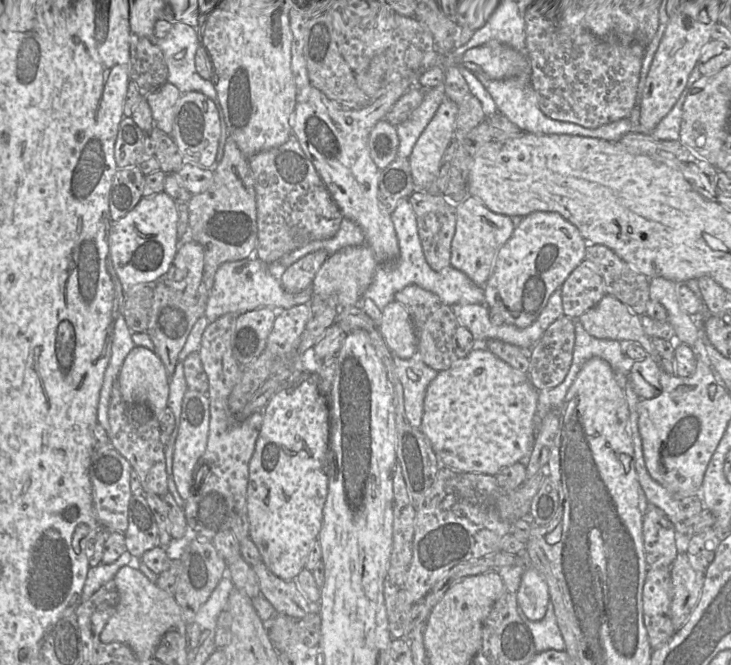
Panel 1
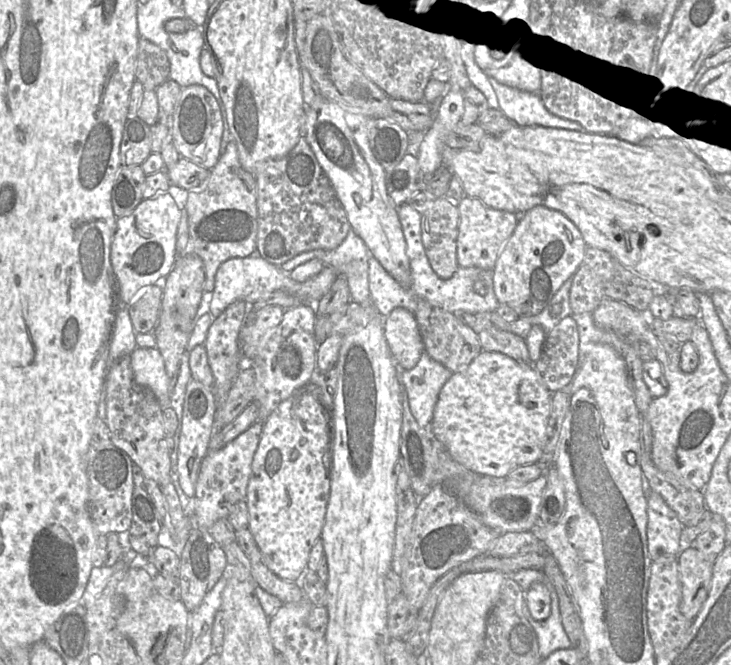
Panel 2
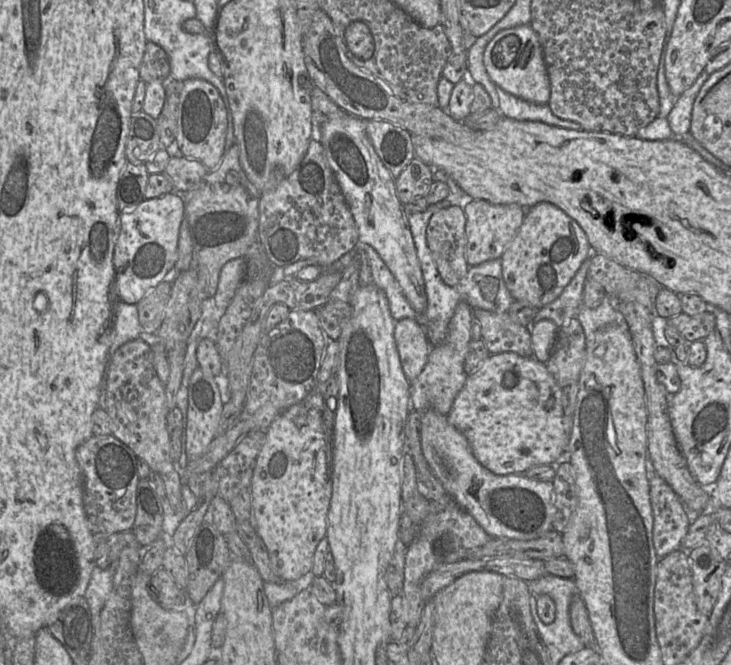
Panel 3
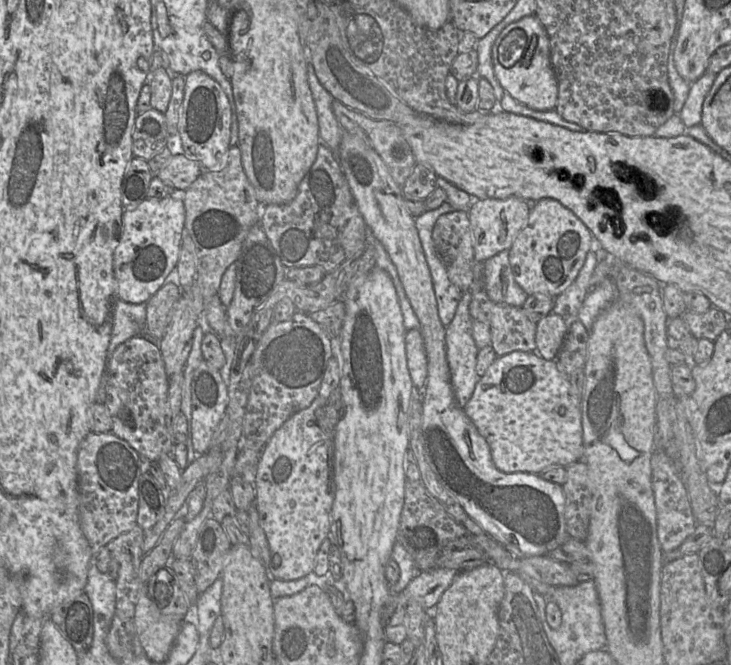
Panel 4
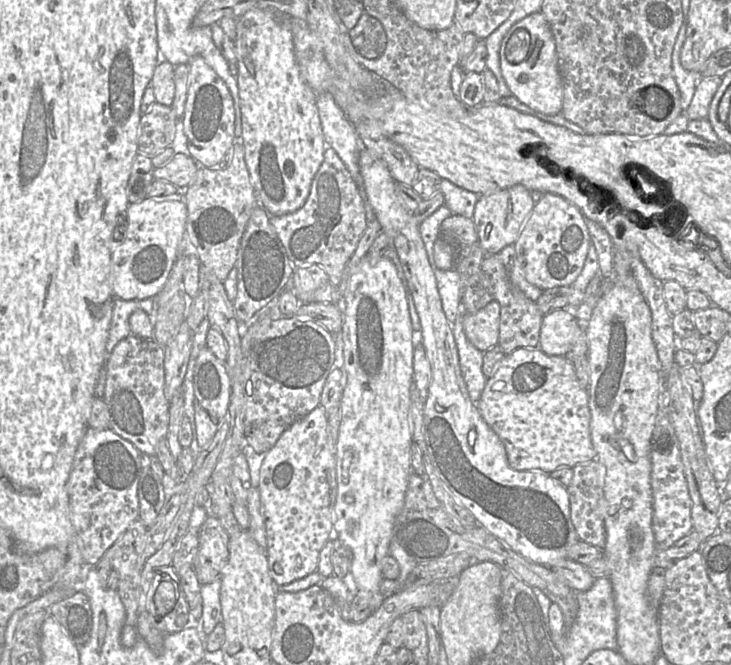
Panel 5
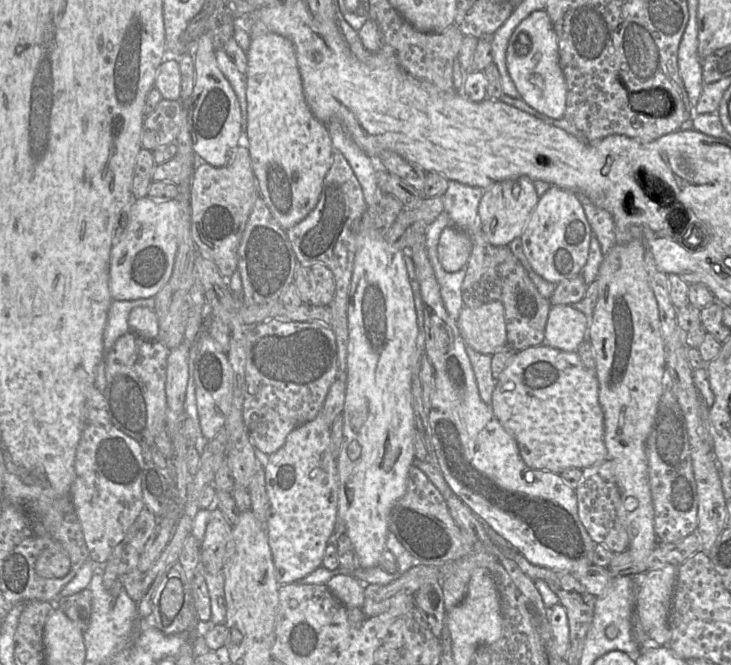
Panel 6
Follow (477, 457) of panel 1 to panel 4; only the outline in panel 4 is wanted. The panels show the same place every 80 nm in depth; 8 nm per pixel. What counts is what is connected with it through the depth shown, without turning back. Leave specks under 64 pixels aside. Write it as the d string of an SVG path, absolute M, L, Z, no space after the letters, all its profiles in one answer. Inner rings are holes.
M535 350L532 352L513 351L504 356L497 357L485 374L479 378L474 392L470 400L463 407L463 410L477 429L478 433L486 440L490 448L492 461L496 468L501 472L507 474L523 472L538 475L549 466L567 467L581 461L583 458L584 448L581 412L579 403L573 403L571 400L569 376L559 371L555 360L544 360L538 353L535 353Z

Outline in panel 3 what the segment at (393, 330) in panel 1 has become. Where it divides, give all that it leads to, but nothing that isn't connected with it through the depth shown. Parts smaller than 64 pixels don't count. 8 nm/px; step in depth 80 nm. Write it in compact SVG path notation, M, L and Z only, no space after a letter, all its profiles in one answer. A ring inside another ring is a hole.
M410 318L396 322L394 339L402 370L408 380L414 380L423 371L432 348L422 325Z

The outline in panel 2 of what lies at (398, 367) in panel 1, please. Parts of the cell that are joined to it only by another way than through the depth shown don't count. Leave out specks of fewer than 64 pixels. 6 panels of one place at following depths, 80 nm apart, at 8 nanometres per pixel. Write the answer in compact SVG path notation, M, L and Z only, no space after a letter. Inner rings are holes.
M425 351L414 368L402 372L411 412L421 427L430 428L439 393L452 374Z

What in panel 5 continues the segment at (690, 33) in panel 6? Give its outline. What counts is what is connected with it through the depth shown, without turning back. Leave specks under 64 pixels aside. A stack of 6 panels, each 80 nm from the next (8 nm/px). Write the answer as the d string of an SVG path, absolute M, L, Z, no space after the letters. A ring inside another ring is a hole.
M684 19L672 52L672 71L680 92L681 107L684 112L691 103L698 80L702 78L701 72L688 71L682 67L680 62L680 53L686 38L687 23L688 19Z

